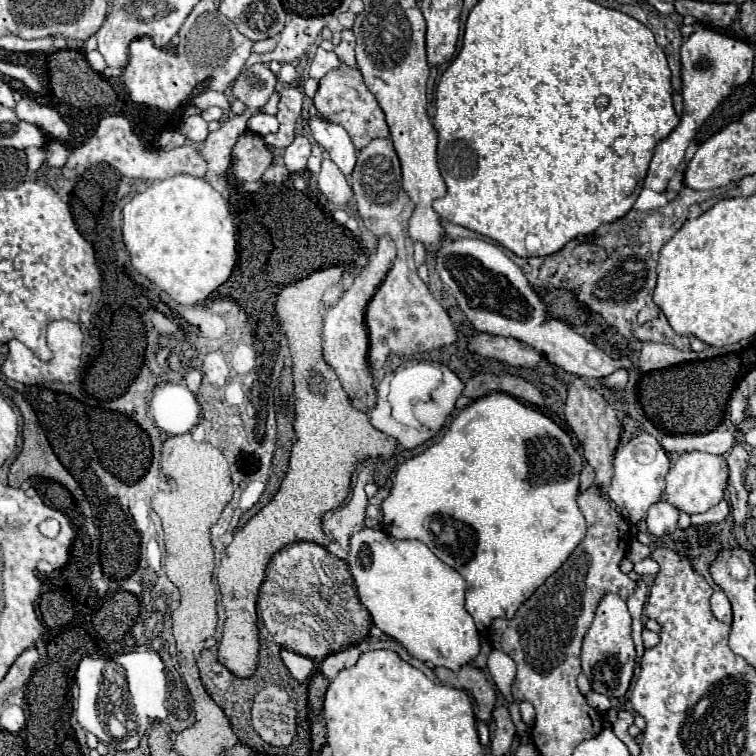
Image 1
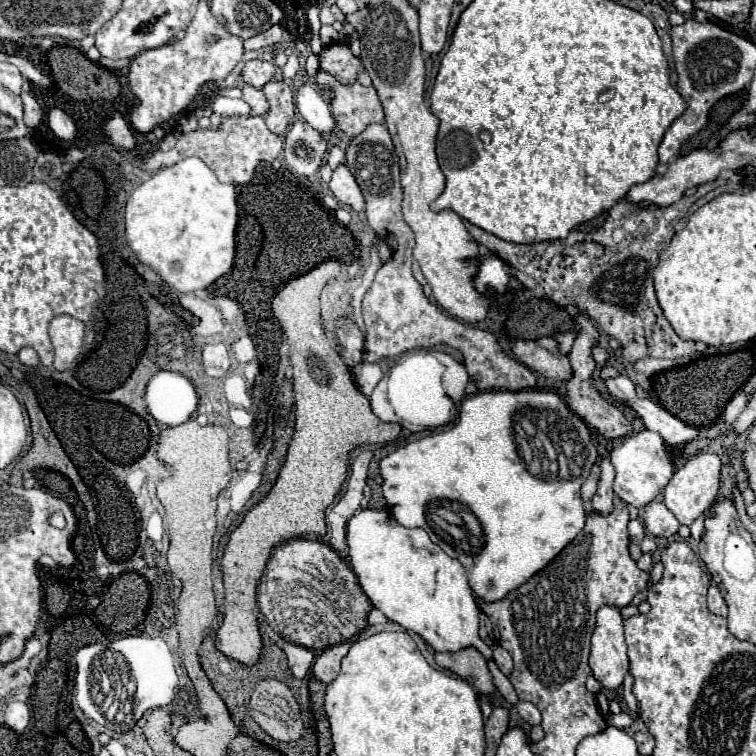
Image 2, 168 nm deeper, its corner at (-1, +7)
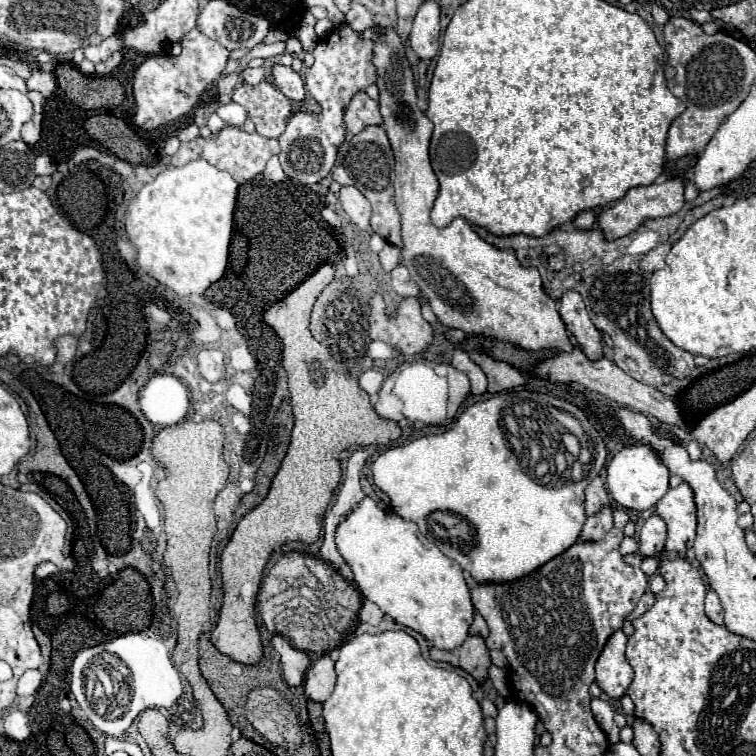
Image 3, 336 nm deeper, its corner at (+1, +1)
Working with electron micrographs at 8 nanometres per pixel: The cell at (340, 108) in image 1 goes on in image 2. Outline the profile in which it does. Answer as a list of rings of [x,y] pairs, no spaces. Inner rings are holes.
[[[319,71],[315,81],[321,91],[333,91],[329,105],[339,129],[347,137],[357,137],[371,123],[385,123],[383,107],[375,87],[363,87],[359,83],[343,85],[327,71]]]

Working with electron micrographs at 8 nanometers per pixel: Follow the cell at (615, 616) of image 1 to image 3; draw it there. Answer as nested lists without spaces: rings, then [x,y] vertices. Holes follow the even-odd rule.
[[[615,631],[607,641],[597,661],[597,685],[611,697],[621,699],[633,681],[633,669],[625,659],[627,637],[623,631]]]

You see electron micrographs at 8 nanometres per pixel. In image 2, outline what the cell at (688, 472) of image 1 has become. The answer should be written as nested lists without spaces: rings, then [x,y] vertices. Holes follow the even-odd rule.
[[[695,453],[685,459],[673,473],[673,479],[667,483],[663,491],[663,503],[673,511],[673,515],[683,523],[691,525],[705,509],[709,509],[719,491],[719,473],[721,473],[721,457],[715,453]]]

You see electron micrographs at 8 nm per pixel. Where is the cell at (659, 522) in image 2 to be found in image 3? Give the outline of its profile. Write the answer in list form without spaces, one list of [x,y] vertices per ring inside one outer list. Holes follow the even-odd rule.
[[[651,515],[639,531],[639,553],[641,557],[659,557],[665,547],[667,527],[659,515]]]

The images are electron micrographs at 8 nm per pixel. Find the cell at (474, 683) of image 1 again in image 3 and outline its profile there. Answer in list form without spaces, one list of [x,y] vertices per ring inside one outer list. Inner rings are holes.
[[[469,635],[465,639],[465,643],[455,651],[443,651],[443,649],[431,647],[429,653],[431,653],[433,661],[447,661],[455,667],[461,667],[467,673],[471,673],[477,681],[487,679],[487,671],[491,667],[491,657],[489,657],[485,639],[479,635]]]

